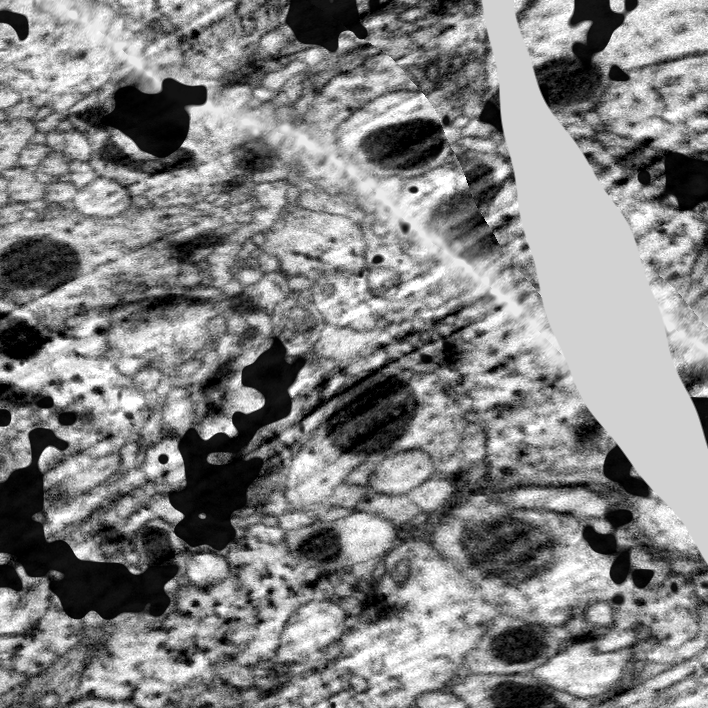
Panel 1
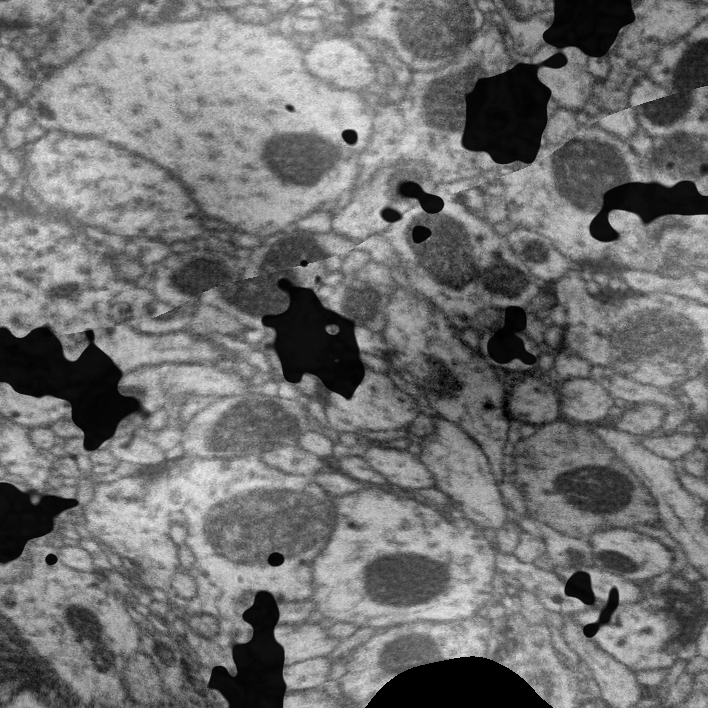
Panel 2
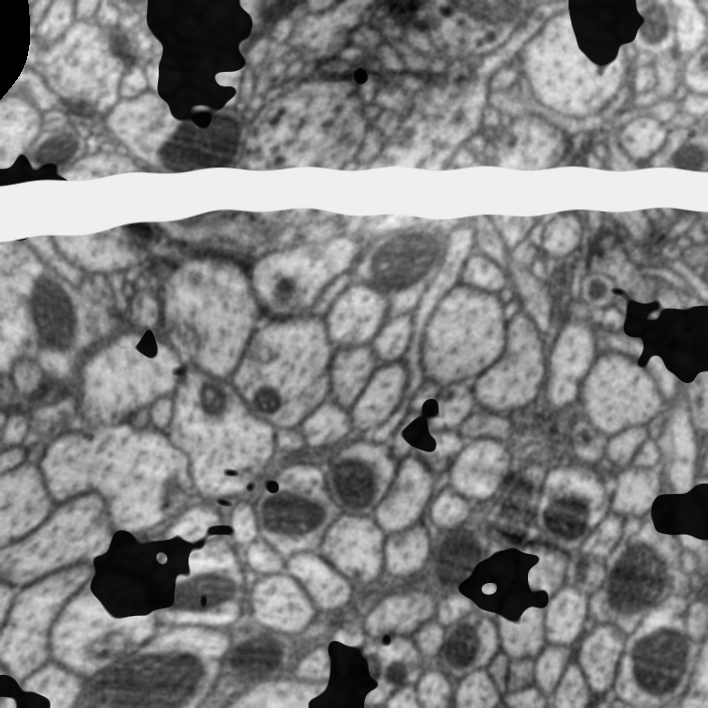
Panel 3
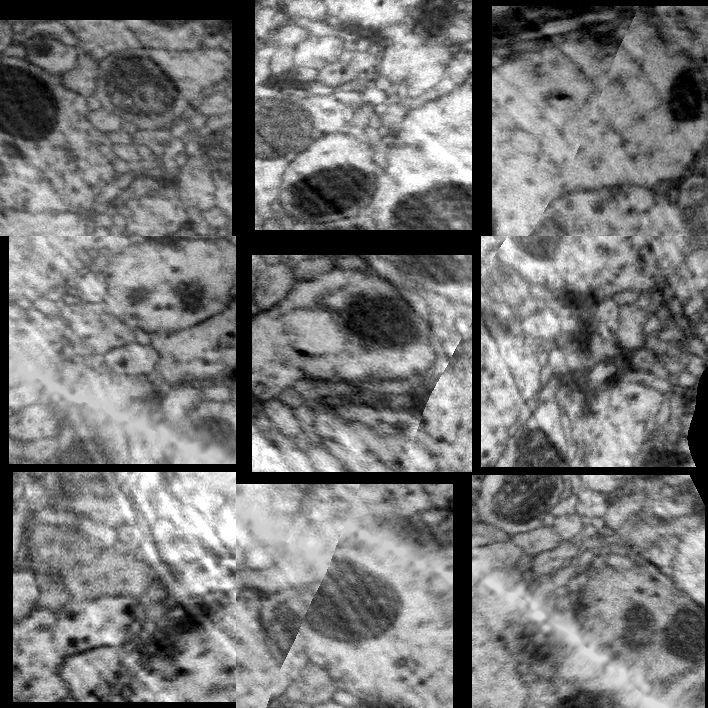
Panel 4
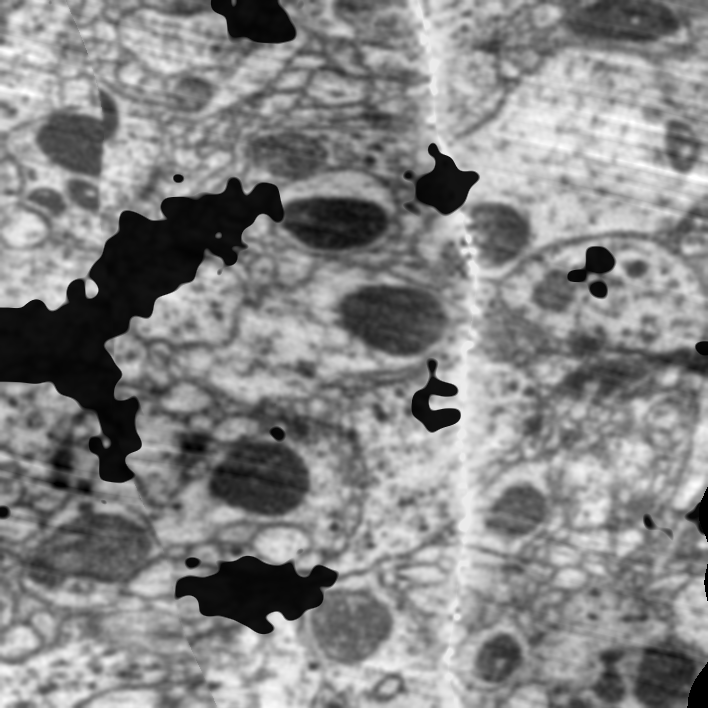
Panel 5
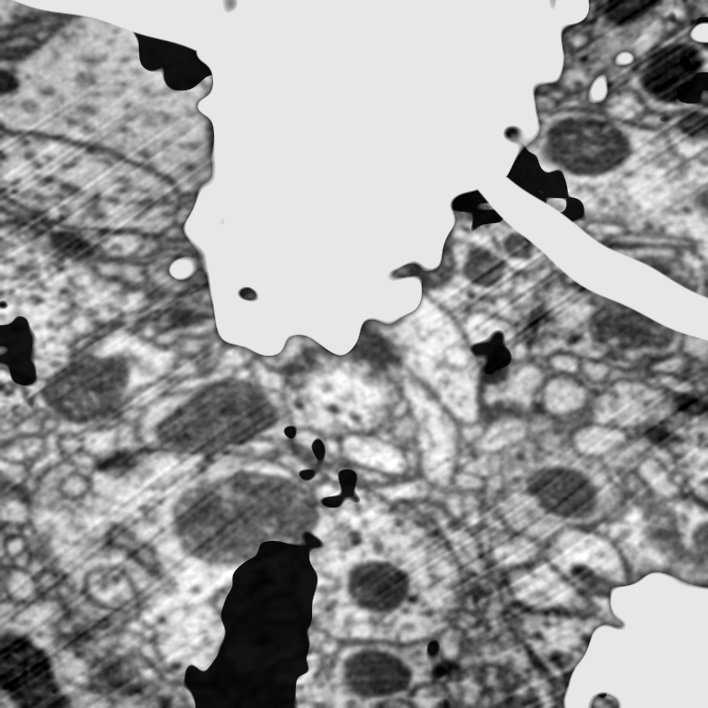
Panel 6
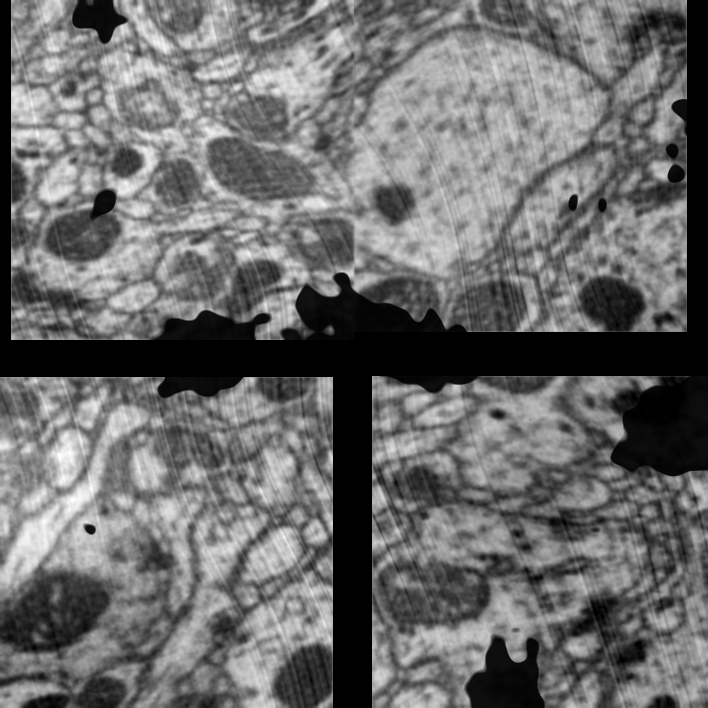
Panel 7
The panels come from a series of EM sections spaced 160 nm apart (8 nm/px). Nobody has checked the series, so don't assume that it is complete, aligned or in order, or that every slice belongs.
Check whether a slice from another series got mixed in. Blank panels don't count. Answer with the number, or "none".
3

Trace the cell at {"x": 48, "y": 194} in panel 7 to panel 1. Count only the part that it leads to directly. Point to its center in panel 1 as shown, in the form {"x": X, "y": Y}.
{"x": 103, "y": 199}

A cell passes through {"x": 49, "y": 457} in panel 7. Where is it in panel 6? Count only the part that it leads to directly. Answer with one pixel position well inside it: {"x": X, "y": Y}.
{"x": 560, "y": 396}

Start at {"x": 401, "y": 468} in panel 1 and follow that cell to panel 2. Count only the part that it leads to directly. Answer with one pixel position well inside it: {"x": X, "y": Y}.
{"x": 404, "y": 472}

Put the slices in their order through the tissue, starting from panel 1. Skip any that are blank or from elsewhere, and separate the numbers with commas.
1, 5, 4, 6, 2, 7

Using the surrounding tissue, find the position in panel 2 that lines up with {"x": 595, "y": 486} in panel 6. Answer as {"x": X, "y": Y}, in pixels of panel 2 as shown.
{"x": 620, "y": 485}

